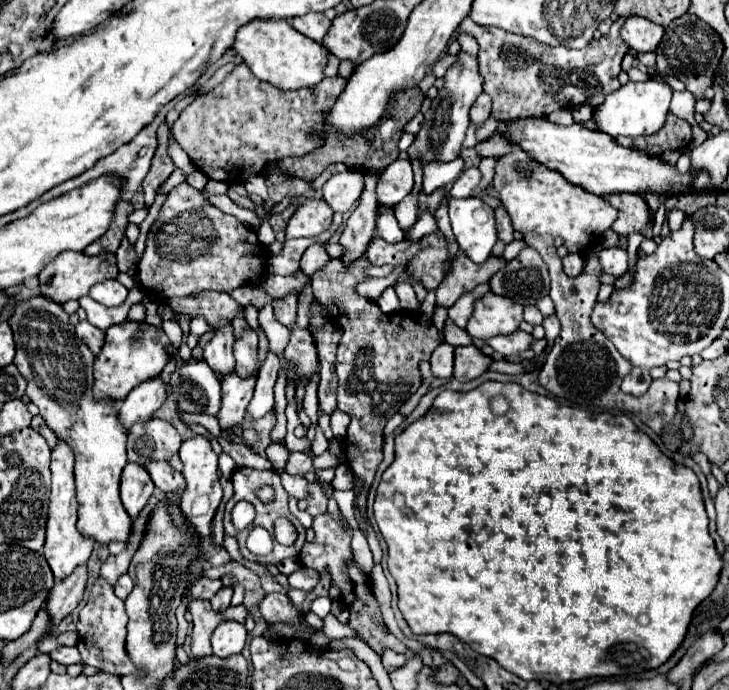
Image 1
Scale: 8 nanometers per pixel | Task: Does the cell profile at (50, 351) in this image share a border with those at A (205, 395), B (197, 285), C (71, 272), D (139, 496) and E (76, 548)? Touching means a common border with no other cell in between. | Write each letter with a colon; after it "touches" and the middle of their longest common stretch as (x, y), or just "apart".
A: apart
B: apart
C: touches (50, 298)
D: touches (120, 496)
E: touches (75, 493)

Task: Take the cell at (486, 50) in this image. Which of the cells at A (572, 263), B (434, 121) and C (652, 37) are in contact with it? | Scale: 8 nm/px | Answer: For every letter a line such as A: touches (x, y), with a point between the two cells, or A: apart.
A: apart
B: touches (480, 74)
C: touches (621, 35)

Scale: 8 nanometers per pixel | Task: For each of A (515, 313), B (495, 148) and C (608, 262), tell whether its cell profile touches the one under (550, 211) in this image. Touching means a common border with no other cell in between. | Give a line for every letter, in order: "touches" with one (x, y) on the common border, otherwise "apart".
A: apart
B: touches (507, 153)
C: touches (592, 246)

